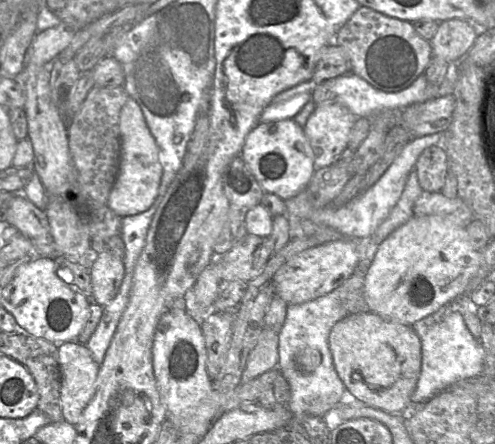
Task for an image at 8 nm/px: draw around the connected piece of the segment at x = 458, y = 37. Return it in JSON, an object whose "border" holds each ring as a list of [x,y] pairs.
{"border":[[[457,18],[439,22],[436,34],[429,41],[432,56],[456,62],[464,57],[478,36],[475,26],[468,20]]]}

